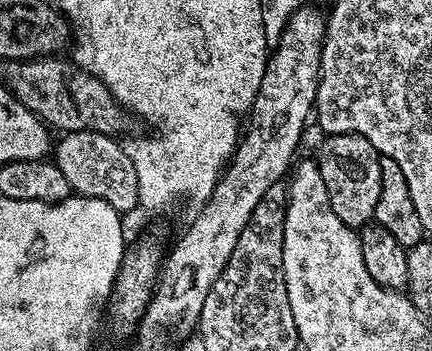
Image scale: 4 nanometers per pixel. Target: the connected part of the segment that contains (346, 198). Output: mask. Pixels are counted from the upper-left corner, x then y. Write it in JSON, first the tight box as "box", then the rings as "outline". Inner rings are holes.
{"box":[316,132,382,230],"outline":[[[353,132],[325,137],[317,155],[316,163],[334,214],[355,230],[369,225],[375,219],[378,200],[381,199],[382,156],[365,137]]]}

